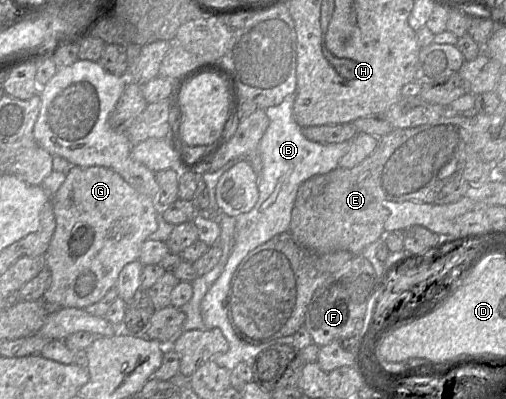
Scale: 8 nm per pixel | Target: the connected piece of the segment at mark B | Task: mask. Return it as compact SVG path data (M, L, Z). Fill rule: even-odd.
M292 93L280 104L265 109L269 125L259 142L259 156L263 169L258 184L258 200L250 211L236 217L235 241L231 253L221 275L211 285L201 302L201 315L205 327L219 328L228 340L228 351L214 357L214 362L229 371L241 362L245 362L252 368L255 357L267 346L293 345L293 336L279 337L264 344L251 344L252 341L244 340L237 335L227 319L231 311L231 304L228 301L230 282L235 269L250 251L274 236L289 231L291 212L300 185L313 176L326 174L336 169L340 159L350 147L350 141L320 143L307 139L302 133L302 127L297 124L293 116L295 98L296 94Z

